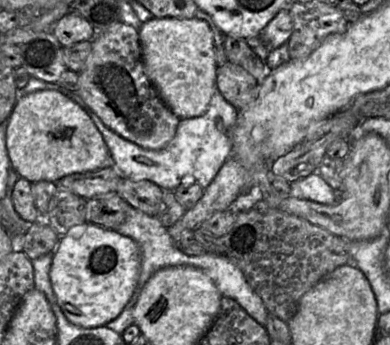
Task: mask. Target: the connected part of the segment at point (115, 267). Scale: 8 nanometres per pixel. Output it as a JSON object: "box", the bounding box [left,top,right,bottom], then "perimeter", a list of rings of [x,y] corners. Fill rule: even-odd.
{"box":[50,222,141,328],"perimeter":[[[86,222],[60,236],[52,253],[50,282],[57,303],[70,323],[82,328],[104,327],[123,312],[139,278],[141,254],[133,239],[120,234],[118,229],[106,229]]]}

